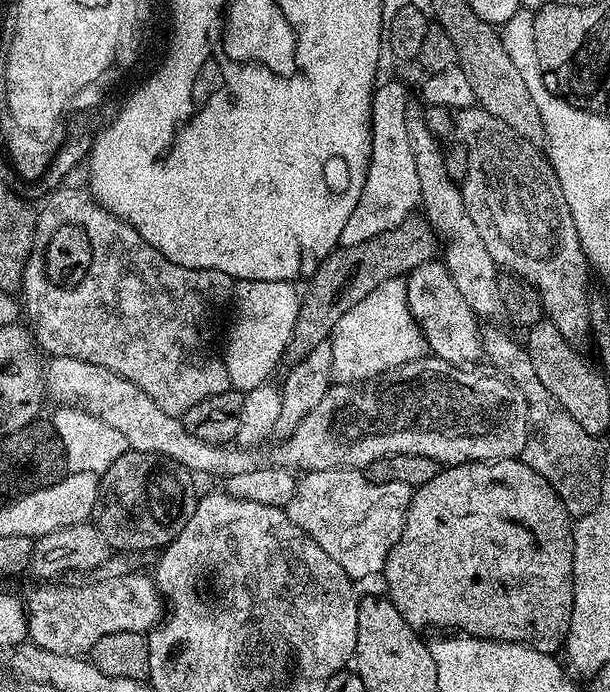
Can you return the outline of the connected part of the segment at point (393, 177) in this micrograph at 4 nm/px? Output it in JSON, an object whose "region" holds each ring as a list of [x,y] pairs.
{"region":[[[388,80],[379,85],[374,93],[375,99],[388,100],[384,105],[372,110],[372,149],[366,182],[362,186],[362,198],[358,198],[358,206],[354,206],[354,214],[346,222],[342,230],[340,244],[343,247],[358,246],[378,234],[393,232],[398,225],[417,211],[420,203],[420,187],[418,186],[418,166],[414,166],[414,150],[410,150],[410,138],[406,134],[404,112],[392,100],[404,100],[408,92],[400,80]]]}

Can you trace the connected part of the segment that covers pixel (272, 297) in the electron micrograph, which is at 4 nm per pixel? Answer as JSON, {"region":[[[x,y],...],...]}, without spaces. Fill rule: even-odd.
{"region":[[[237,280],[234,284],[234,305],[236,313],[232,316],[232,329],[228,332],[228,341],[222,344],[224,365],[228,371],[229,385],[235,391],[246,393],[258,386],[269,383],[272,371],[281,367],[286,346],[294,334],[294,322],[298,322],[298,310],[302,299],[296,292],[297,285],[291,280]]]}

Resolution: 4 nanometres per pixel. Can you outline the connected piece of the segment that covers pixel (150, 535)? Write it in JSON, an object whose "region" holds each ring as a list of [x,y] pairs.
{"region":[[[126,451],[114,461],[111,466],[108,467],[102,474],[102,479],[100,480],[100,494],[98,497],[98,527],[102,538],[106,538],[109,549],[118,551],[120,554],[128,554],[124,552],[148,552],[151,548],[156,548],[155,550],[163,550],[168,547],[168,543],[171,540],[175,540],[177,536],[180,535],[180,531],[186,526],[186,522],[190,522],[190,514],[194,514],[196,509],[196,501],[198,499],[198,491],[196,492],[196,484],[194,481],[193,473],[189,472],[187,468],[183,468],[178,462],[174,462],[170,458],[165,456],[159,456],[157,452],[134,452]]]}

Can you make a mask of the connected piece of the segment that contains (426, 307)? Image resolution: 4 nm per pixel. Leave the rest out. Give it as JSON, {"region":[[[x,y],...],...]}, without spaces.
{"region":[[[439,259],[418,266],[406,277],[408,285],[408,305],[412,318],[424,335],[427,351],[439,360],[451,364],[472,366],[482,356],[482,324],[477,314],[458,292],[454,280],[450,278],[448,267]]]}

